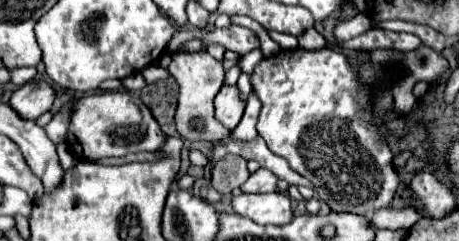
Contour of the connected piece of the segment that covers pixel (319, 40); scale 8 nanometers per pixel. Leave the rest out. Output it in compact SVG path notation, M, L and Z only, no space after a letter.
M307 29L297 39L299 39L301 49L321 49L325 45L325 37L317 29Z

